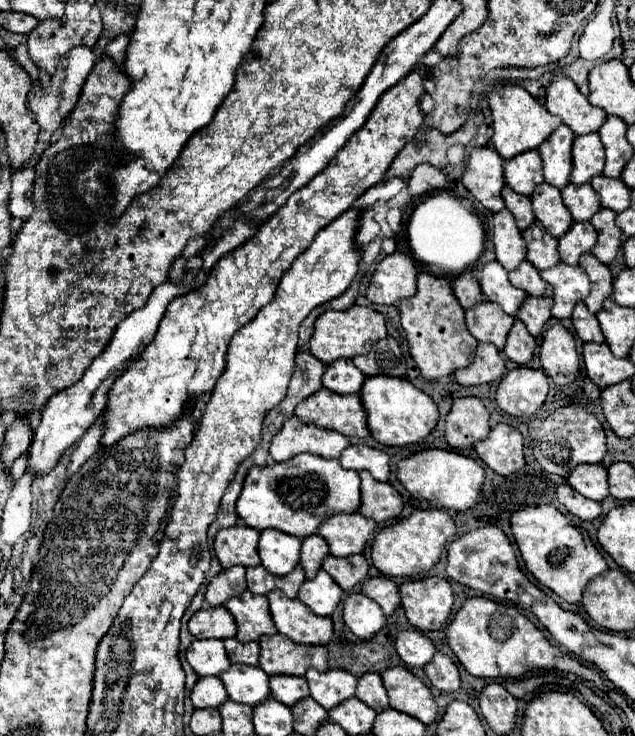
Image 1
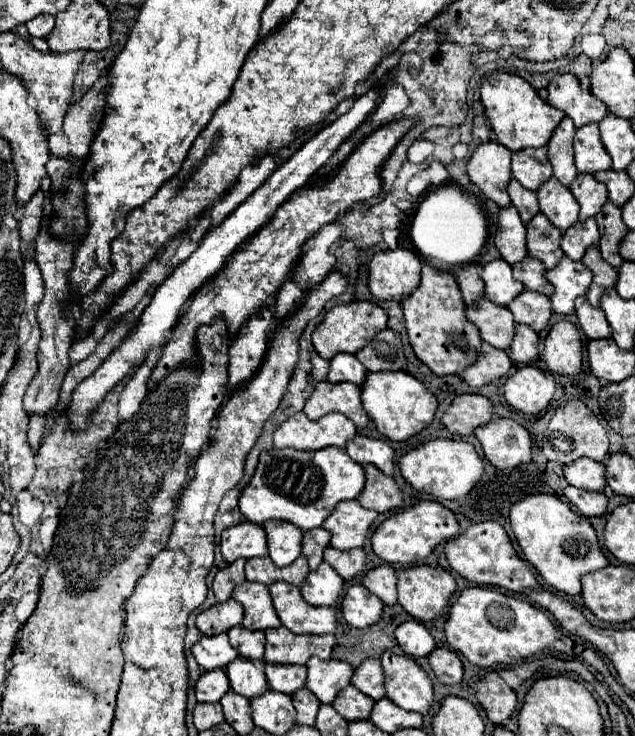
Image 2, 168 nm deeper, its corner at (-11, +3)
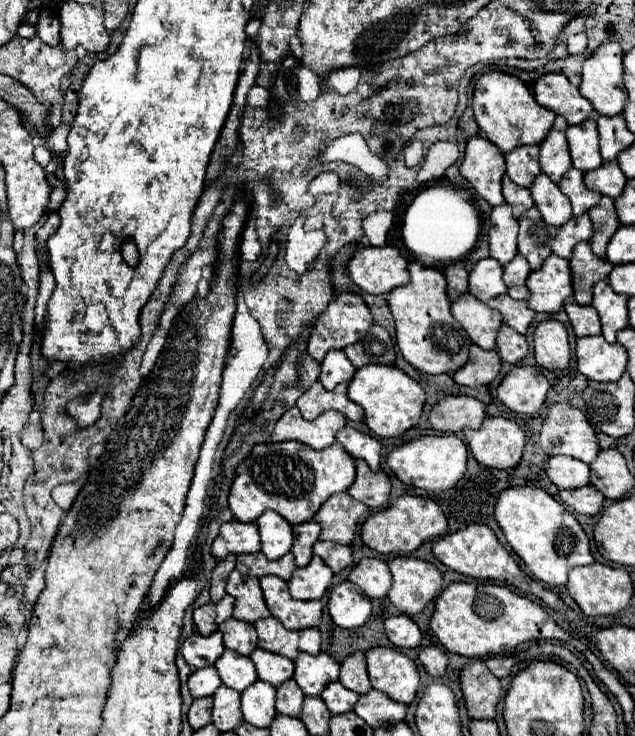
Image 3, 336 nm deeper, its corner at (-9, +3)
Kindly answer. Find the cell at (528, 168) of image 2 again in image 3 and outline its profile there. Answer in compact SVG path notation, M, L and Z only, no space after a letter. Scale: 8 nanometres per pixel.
M529 145L529 147L517 147L505 155L505 165L507 165L507 175L519 185L519 187L529 187L533 179L541 173L539 167L539 145Z

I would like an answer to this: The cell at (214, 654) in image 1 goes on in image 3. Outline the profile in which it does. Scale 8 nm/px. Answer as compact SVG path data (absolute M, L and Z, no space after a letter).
M219 631L207 635L207 637L201 633L193 633L183 643L183 657L185 657L187 665L193 669L213 665L217 661L217 657L221 657L223 651L225 651L225 647L223 647L223 637Z

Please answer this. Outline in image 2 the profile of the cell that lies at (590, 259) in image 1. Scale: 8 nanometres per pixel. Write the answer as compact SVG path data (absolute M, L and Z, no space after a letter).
M597 247L587 249L583 263L593 271L593 283L591 289L587 291L587 301L591 301L591 305L599 307L601 305L601 295L605 289L615 287L617 283L617 269L611 267L599 253Z

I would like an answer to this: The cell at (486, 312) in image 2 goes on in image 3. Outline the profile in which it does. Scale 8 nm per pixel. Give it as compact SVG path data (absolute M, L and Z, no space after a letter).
M463 293L451 303L451 313L469 333L475 345L479 345L481 349L495 349L497 329L503 323L501 315L495 309L489 309L471 293Z

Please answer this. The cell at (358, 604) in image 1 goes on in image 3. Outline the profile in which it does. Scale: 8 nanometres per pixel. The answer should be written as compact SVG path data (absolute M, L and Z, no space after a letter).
M343 581L329 593L327 609L335 625L343 629L353 629L369 619L371 601L361 589L357 589L357 585L353 585L351 581Z

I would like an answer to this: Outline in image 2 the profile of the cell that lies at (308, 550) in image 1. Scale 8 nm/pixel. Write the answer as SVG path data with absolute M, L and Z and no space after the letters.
M323 527L311 529L311 533L305 533L305 537L303 537L303 555L307 557L311 571L315 571L321 565L323 549L329 547L329 541L331 541L331 533Z

